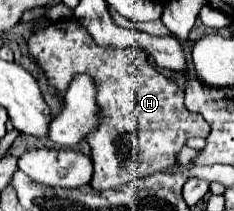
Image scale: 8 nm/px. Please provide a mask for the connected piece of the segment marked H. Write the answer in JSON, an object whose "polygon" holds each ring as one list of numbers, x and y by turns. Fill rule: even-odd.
{"polygon":[[61,18,53,22,49,28,45,28,43,32,33,34,27,42,27,48,29,48,29,56,39,64,39,68,43,70,47,78,47,84,55,88,59,98,63,96,63,92,67,90,75,74,89,74,97,86,97,106,99,106,101,120,97,128,85,136,87,144,91,146,91,158,93,158,93,168,95,168,91,186,95,190,119,188,137,178,145,178,155,172,173,168,177,166,175,156,185,146,187,138,209,136,209,124,203,120,203,116,191,114,183,106,185,92,173,80,157,72,155,66,151,66,149,56,139,48,119,48,119,50,103,48,95,44,95,40,87,36,87,30,71,18]]}

